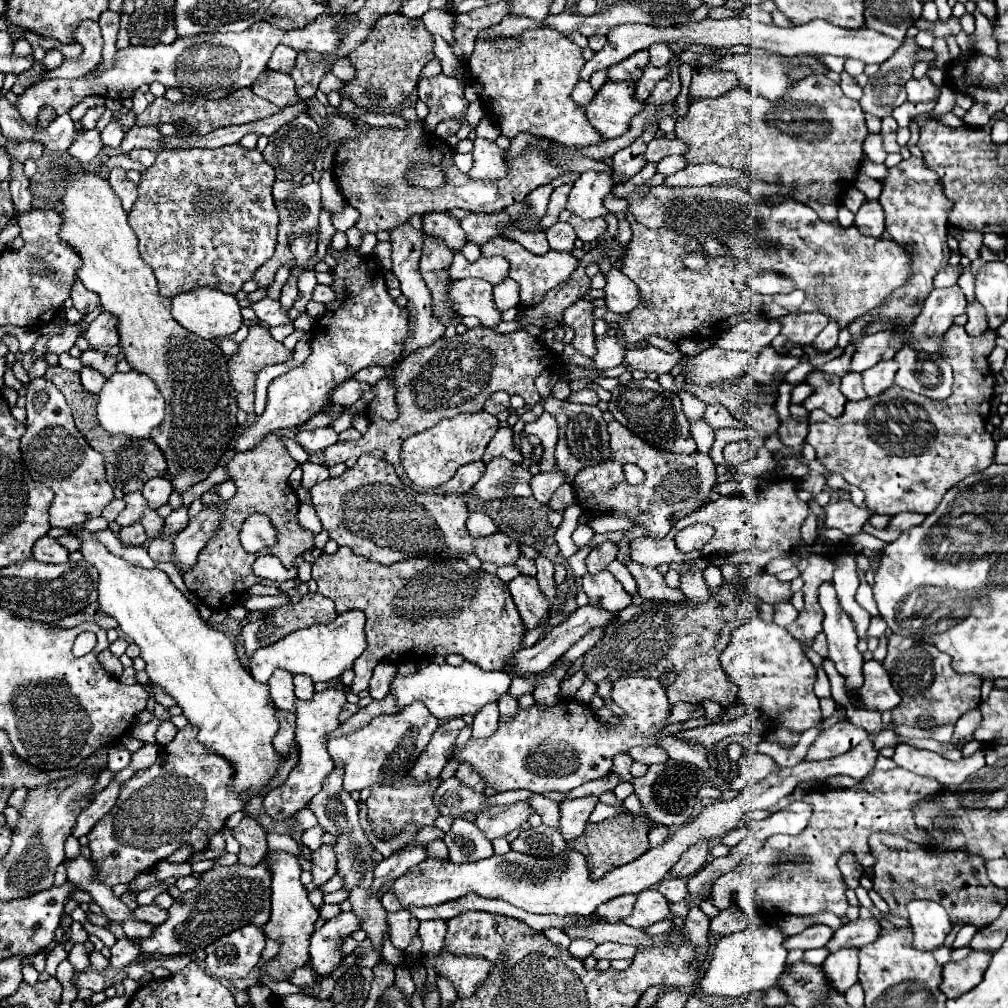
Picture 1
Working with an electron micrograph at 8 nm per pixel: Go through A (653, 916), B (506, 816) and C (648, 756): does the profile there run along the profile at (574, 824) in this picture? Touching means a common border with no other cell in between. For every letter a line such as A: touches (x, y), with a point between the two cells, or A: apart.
A: apart
B: apart
C: apart

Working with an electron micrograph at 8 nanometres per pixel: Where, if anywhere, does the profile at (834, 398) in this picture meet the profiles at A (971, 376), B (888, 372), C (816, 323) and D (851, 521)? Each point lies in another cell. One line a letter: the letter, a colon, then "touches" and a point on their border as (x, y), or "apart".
A: touches (828, 413)
B: apart
C: apart
D: apart

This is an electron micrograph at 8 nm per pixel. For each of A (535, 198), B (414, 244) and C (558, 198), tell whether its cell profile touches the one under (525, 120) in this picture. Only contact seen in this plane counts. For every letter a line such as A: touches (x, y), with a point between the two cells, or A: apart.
A: apart
B: apart
C: apart

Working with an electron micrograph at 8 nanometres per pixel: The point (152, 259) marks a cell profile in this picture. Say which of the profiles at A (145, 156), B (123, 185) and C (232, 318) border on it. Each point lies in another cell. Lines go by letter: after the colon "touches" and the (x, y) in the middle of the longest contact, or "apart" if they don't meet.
A: touches (153, 162)
B: touches (136, 199)
C: touches (204, 287)

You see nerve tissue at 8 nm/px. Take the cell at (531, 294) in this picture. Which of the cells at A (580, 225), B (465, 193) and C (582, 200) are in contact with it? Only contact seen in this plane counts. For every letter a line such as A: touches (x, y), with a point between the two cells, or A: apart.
A: apart
B: apart
C: apart

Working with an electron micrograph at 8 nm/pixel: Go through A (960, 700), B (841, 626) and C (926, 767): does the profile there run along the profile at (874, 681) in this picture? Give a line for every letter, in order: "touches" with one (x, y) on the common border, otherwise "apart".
A: touches (892, 685)
B: touches (862, 676)
C: apart

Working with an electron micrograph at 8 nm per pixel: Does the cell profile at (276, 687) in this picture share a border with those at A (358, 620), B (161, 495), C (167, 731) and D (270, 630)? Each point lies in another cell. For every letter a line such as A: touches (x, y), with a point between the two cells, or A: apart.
A: touches (281, 669)
B: apart
C: apart
D: apart

